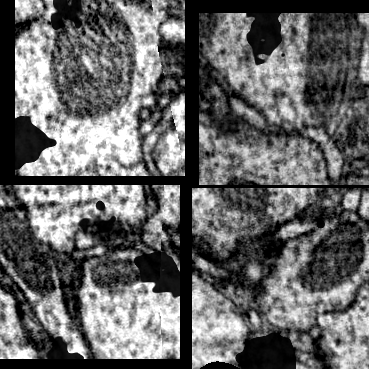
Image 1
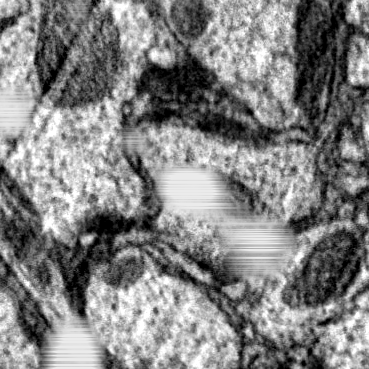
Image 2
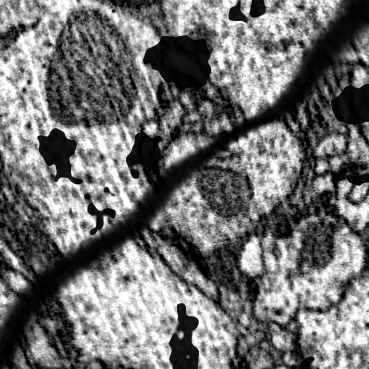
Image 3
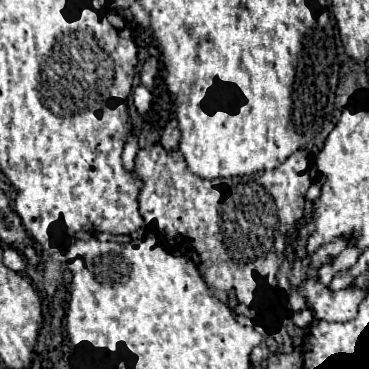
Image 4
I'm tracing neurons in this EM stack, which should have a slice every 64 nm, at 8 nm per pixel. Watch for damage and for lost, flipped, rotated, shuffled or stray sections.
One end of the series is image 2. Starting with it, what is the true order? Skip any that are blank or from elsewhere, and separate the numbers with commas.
2, 1, 3, 4

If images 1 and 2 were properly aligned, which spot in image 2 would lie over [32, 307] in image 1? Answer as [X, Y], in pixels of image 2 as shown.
[35, 304]

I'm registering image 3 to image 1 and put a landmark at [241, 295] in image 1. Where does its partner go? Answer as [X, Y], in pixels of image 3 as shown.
[225, 296]

